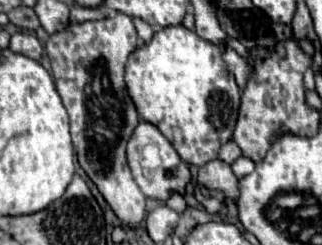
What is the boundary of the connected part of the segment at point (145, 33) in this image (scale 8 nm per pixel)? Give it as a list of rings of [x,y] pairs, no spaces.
[[[133,18],[133,24],[135,24],[135,30],[137,30],[137,34],[139,34],[139,38],[141,38],[143,42],[149,42],[149,38],[153,38],[155,30],[153,30],[151,24],[147,24],[147,22],[141,20],[141,18]]]

